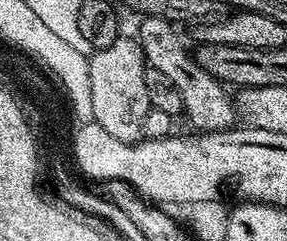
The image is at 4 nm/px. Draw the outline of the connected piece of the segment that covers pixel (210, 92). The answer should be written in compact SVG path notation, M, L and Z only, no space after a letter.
M142 16L138 21L138 33L136 39L142 48L142 53L149 67L160 70L176 90L180 90L182 99L182 110L184 120L191 124L191 129L198 132L220 132L235 123L236 104L229 96L227 85L221 80L217 80L212 74L208 74L197 59L182 45L182 40L178 37L179 30L173 23L164 17Z

